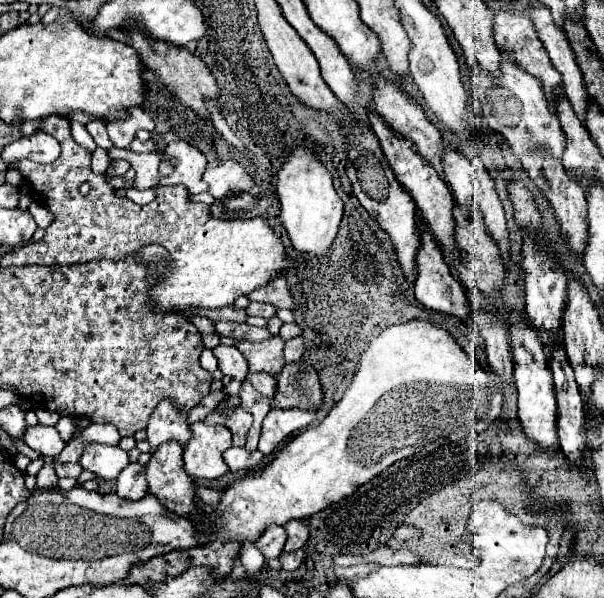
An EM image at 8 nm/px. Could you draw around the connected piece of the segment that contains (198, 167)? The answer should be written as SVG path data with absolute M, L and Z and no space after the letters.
M171 141L171 143L165 145L163 155L167 159L177 159L177 163L171 165L173 173L171 175L161 175L161 179L157 181L155 187L161 187L161 185L185 185L189 193L207 191L207 185L201 179L207 159L199 149L191 147L185 141Z

